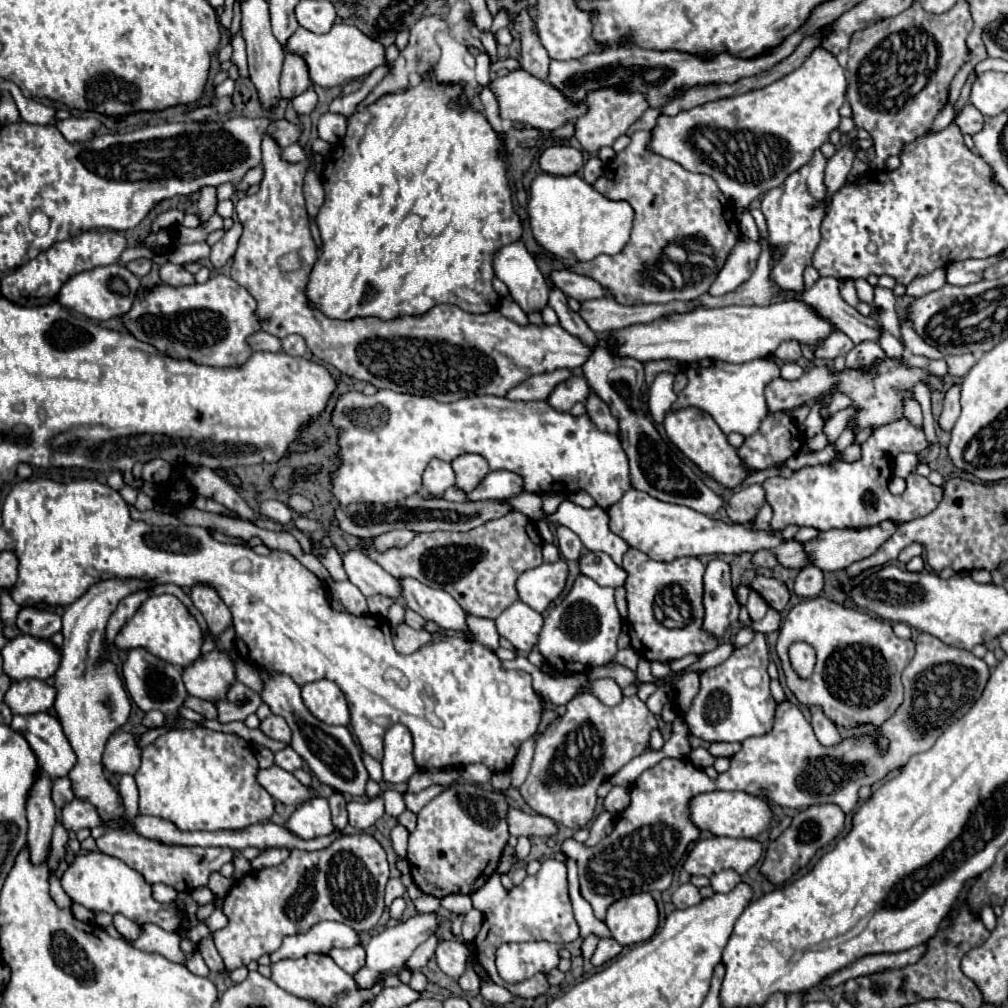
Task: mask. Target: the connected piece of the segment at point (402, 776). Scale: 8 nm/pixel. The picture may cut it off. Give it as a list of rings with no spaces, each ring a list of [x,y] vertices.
[[[393,724],[385,732],[385,754],[381,760],[383,766],[383,782],[387,784],[401,784],[417,772],[413,762],[413,740],[405,726]]]

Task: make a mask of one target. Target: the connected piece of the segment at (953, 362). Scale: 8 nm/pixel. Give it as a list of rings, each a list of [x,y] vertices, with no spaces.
[[[961,354],[961,356],[951,356],[947,358],[947,364],[949,364],[949,374],[955,374],[955,376],[963,376],[971,370],[971,366],[975,364],[975,356],[973,354]]]

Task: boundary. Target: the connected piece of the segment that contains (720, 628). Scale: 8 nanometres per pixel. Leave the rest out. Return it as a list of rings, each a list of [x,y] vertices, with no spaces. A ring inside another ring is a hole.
[[[711,560],[707,564],[703,606],[703,630],[715,638],[721,638],[729,624],[735,622],[739,616],[741,606],[733,594],[729,564],[723,560]]]

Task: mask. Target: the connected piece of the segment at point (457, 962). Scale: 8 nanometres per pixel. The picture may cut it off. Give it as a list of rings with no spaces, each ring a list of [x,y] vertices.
[[[443,940],[441,946],[437,946],[437,950],[435,950],[435,960],[437,960],[439,968],[441,968],[445,974],[449,974],[451,978],[455,978],[455,980],[461,978],[461,974],[465,974],[467,964],[473,964],[473,970],[475,970],[475,974],[479,976],[481,982],[489,980],[489,976],[487,976],[487,972],[483,970],[483,966],[481,966],[477,960],[473,960],[471,950],[469,950],[463,942]]]

